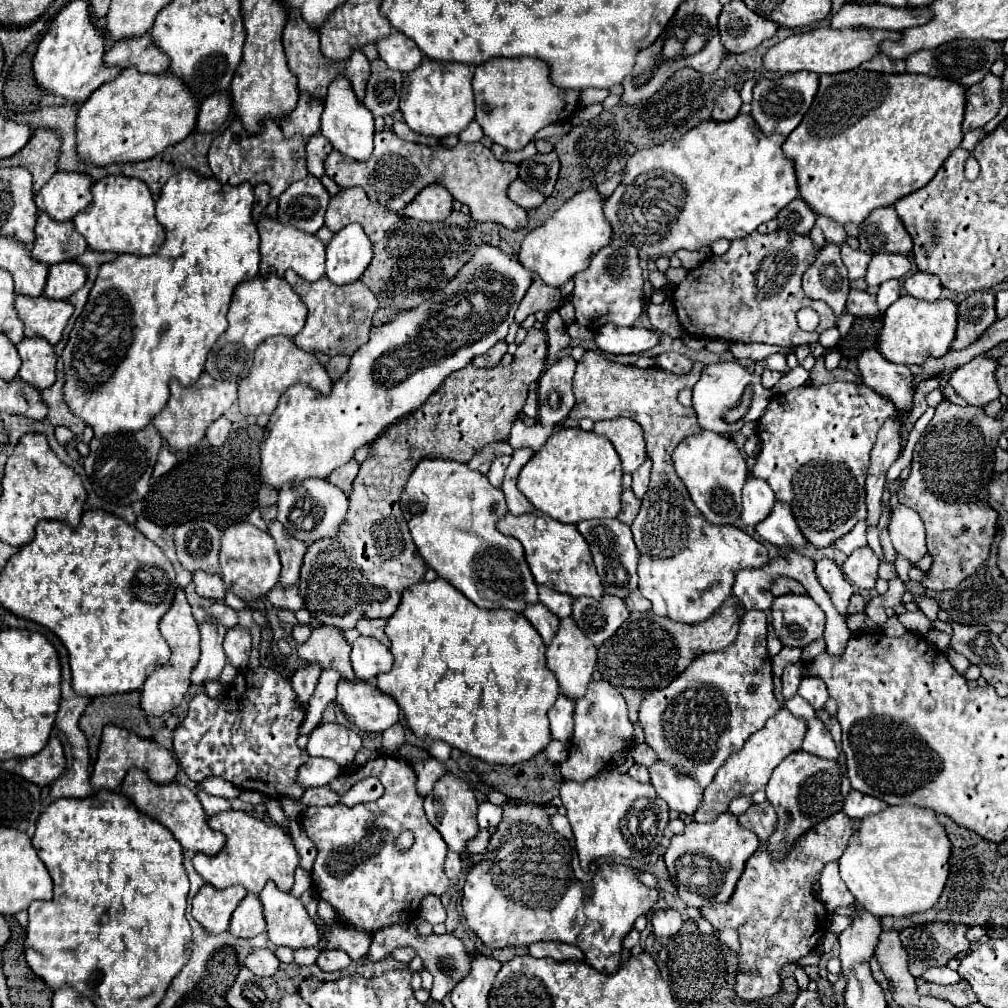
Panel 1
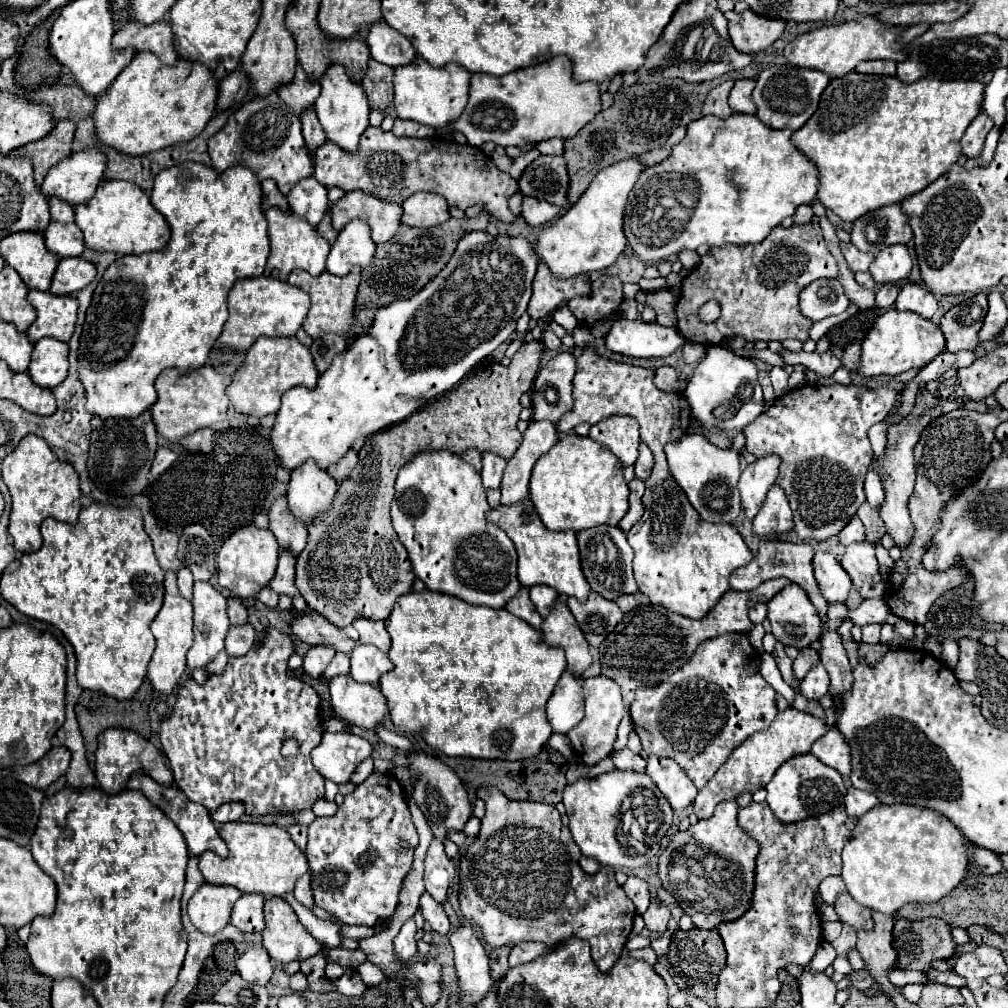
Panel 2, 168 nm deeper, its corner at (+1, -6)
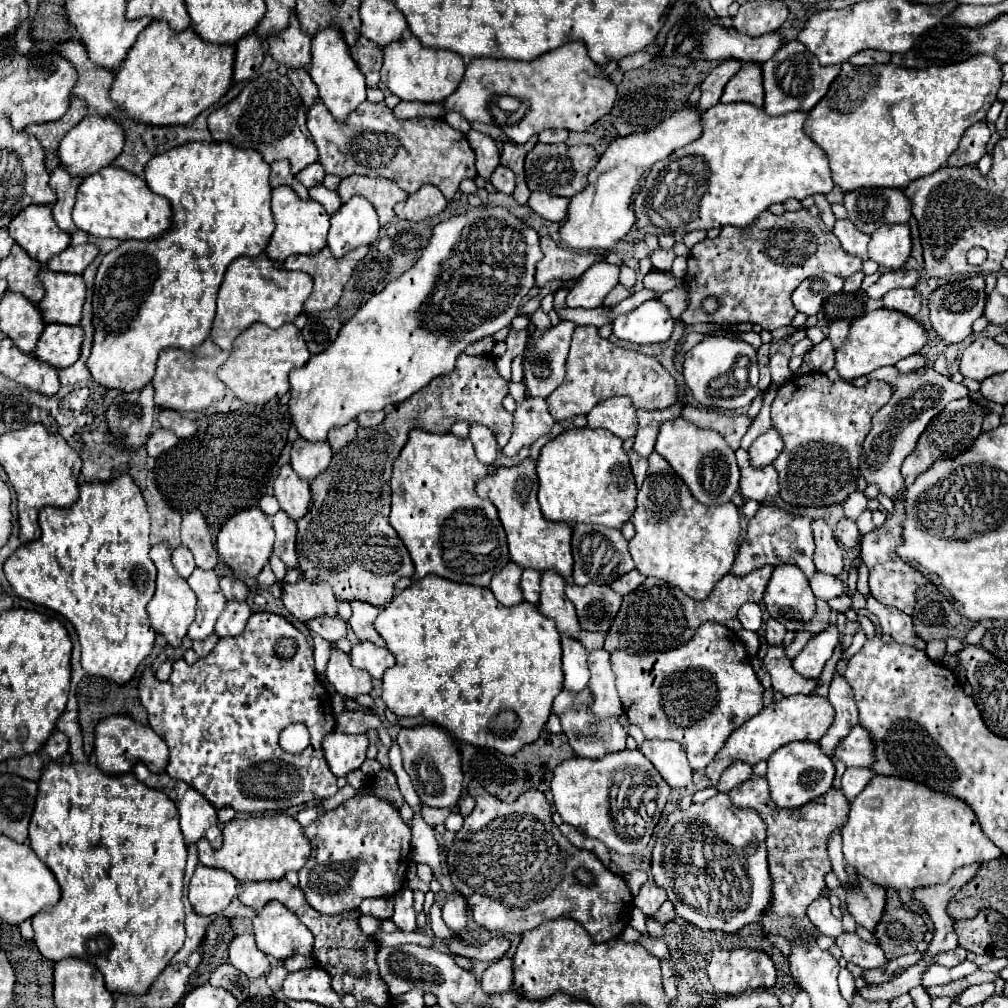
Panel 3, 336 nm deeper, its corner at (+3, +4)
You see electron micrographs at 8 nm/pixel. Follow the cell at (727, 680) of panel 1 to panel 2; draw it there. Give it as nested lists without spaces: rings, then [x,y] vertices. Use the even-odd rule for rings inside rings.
[[[722,634],[714,640],[704,640],[696,648],[694,656],[678,668],[678,672],[668,676],[664,684],[638,688],[630,704],[630,716],[644,752],[676,760],[700,790],[734,748],[738,748],[754,732],[770,726],[778,714],[774,694],[774,688],[770,688],[760,674],[760,654],[750,646],[748,634]]]

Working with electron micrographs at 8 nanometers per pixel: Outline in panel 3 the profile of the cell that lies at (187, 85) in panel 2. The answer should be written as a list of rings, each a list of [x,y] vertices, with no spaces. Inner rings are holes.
[[[150,22],[118,68],[110,100],[126,118],[134,118],[140,124],[188,124],[226,94],[232,82],[232,62],[234,46],[212,46],[200,42],[192,30],[172,34],[164,22]]]

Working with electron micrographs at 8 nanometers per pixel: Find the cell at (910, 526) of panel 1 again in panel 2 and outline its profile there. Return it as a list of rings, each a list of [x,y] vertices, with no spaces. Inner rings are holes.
[[[920,388],[918,394],[916,394],[916,402],[914,402],[912,412],[908,416],[904,416],[904,418],[898,418],[890,426],[886,450],[872,464],[874,472],[880,476],[880,482],[882,482],[884,494],[886,494],[884,496],[884,502],[880,506],[882,520],[886,522],[886,532],[894,538],[896,546],[906,546],[912,540],[912,536],[914,536],[914,524],[912,524],[910,514],[908,514],[908,498],[912,496],[914,478],[916,478],[916,472],[914,472],[914,452],[912,450],[914,450],[916,442],[920,440],[920,434],[926,428],[926,424],[930,424],[930,420],[936,420],[938,416],[942,416],[946,412],[952,412],[952,410],[956,410],[960,406],[964,406],[968,410],[976,410],[976,412],[986,412],[988,410],[988,406],[984,402],[974,402],[974,400],[956,402],[956,400],[948,400],[948,398],[936,396],[936,392],[930,392],[930,390]]]

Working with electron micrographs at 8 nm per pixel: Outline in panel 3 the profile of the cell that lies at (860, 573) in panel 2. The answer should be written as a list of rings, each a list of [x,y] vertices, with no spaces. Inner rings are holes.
[[[842,518],[842,520],[838,522],[836,536],[838,536],[838,540],[842,542],[842,546],[846,546],[848,550],[858,548],[858,546],[860,546],[860,538],[862,538],[856,522],[852,522],[850,518]]]

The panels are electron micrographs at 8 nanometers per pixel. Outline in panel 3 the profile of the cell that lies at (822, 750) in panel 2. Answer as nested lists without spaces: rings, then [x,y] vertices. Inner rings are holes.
[[[858,724],[850,730],[846,738],[834,748],[834,758],[844,762],[846,768],[870,766],[872,764],[872,742],[868,742],[868,732]]]

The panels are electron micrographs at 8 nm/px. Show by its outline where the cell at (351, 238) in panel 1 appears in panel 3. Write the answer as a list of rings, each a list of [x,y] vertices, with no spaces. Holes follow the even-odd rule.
[[[354,196],[330,218],[328,248],[334,258],[342,258],[354,248],[368,246],[378,236],[378,216],[368,200]]]

